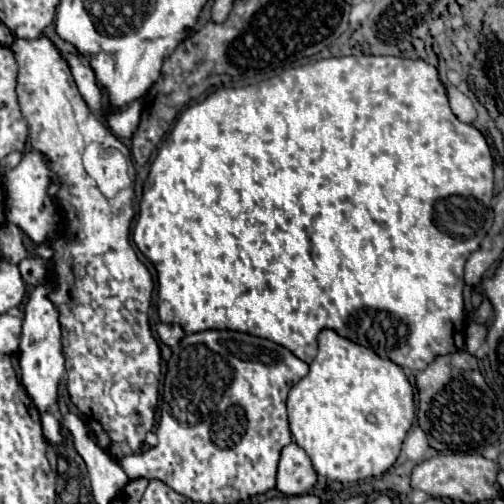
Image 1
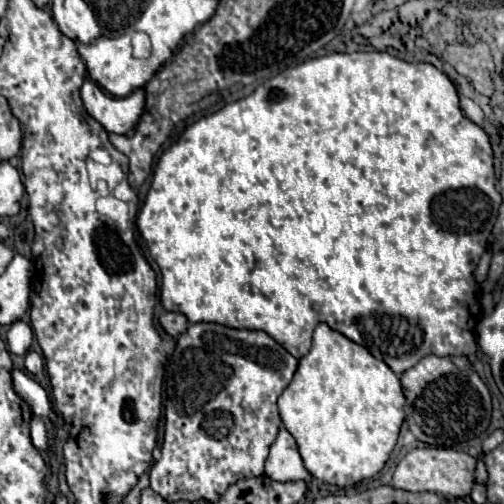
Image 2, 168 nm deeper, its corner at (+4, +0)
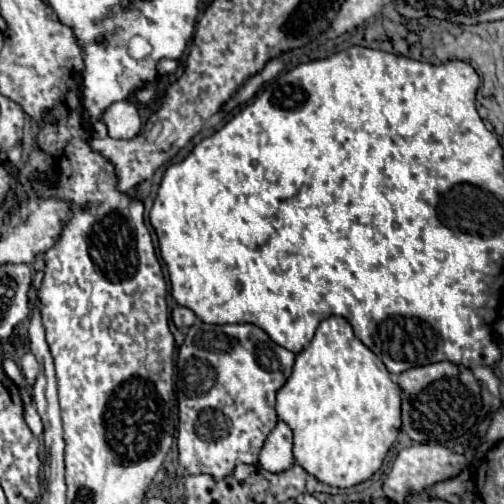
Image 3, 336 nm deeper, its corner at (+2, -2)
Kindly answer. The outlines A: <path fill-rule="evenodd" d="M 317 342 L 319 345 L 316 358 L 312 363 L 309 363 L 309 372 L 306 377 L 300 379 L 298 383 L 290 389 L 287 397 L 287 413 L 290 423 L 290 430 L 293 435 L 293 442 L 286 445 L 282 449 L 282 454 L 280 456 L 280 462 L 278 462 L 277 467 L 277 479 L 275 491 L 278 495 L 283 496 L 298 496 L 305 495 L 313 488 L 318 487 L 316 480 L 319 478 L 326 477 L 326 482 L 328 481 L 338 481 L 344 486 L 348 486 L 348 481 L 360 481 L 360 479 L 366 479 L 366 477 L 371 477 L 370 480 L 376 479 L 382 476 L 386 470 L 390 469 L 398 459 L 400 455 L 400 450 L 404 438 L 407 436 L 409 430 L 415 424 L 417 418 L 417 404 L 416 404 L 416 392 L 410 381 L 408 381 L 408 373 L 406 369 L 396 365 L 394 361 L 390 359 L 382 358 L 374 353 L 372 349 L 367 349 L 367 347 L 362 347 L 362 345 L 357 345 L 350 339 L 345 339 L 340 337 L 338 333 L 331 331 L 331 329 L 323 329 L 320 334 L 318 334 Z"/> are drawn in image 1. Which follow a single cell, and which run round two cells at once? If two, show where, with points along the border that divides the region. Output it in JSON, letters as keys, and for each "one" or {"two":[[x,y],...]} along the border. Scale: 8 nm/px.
{"A":{"two":[[293,442],[305,452],[318,478]]}}

